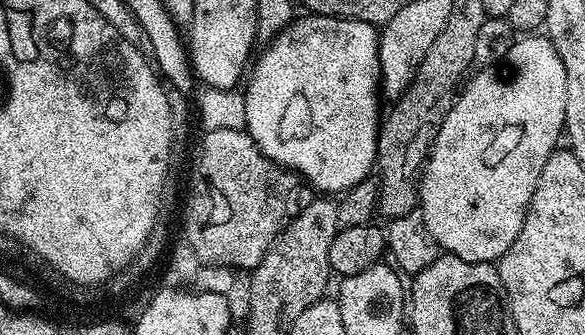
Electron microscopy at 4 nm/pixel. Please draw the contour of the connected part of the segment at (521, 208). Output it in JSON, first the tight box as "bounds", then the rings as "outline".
{"bounds":[417,35,566,263],"outline":[[[545,35],[519,36],[515,40],[514,46],[508,51],[505,61],[497,67],[479,68],[477,72],[465,82],[466,90],[464,90],[464,85],[461,92],[457,94],[455,103],[448,111],[448,115],[436,135],[434,145],[430,148],[430,156],[426,158],[426,164],[418,183],[417,208],[424,215],[424,223],[428,223],[428,232],[432,234],[432,239],[436,239],[442,253],[451,253],[472,263],[481,261],[494,263],[504,255],[504,251],[508,251],[508,247],[512,247],[516,235],[520,235],[520,227],[524,227],[526,212],[532,203],[532,191],[536,191],[536,183],[540,183],[540,171],[544,171],[544,163],[548,163],[548,159],[553,155],[555,149],[559,148],[561,141],[558,140],[563,140],[566,127],[566,76],[564,75],[564,63],[560,63],[560,55],[556,51],[556,47]]]}

